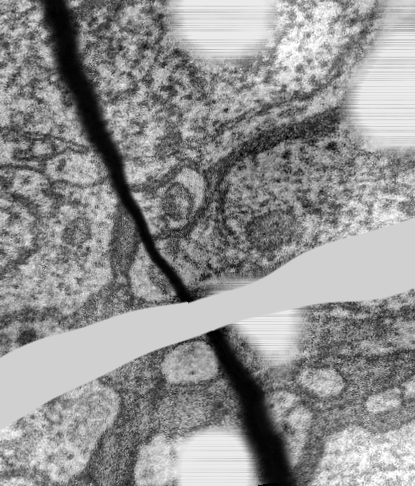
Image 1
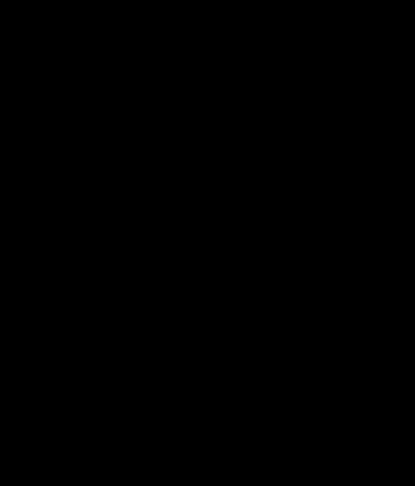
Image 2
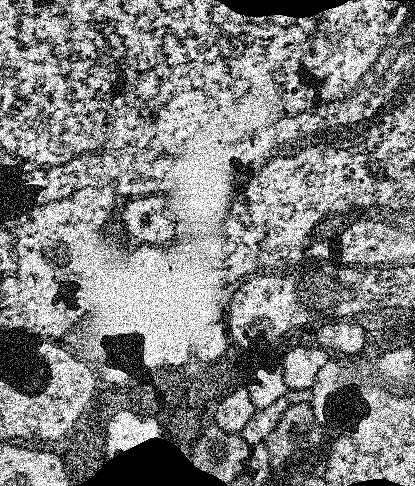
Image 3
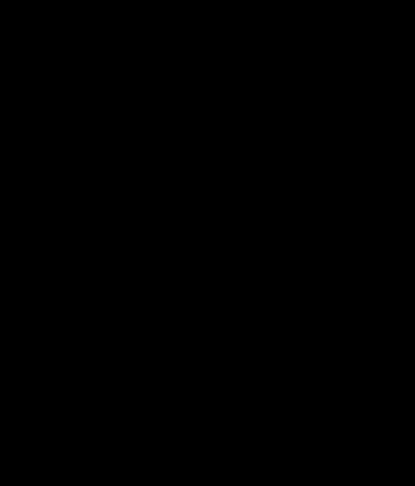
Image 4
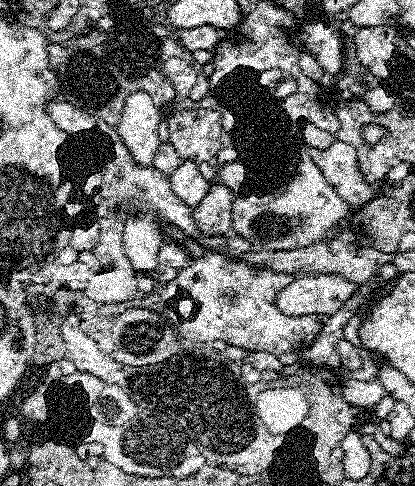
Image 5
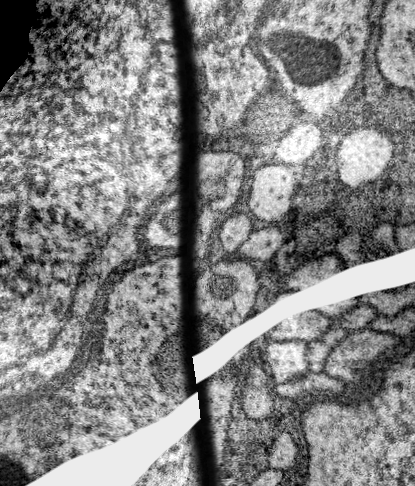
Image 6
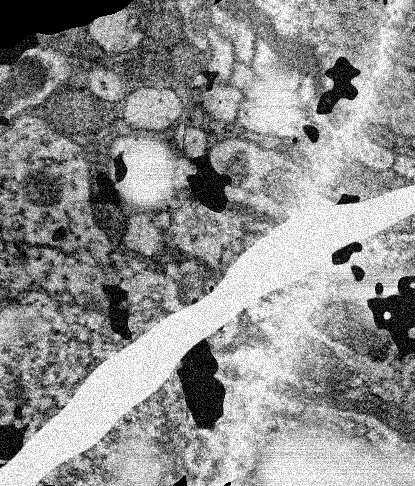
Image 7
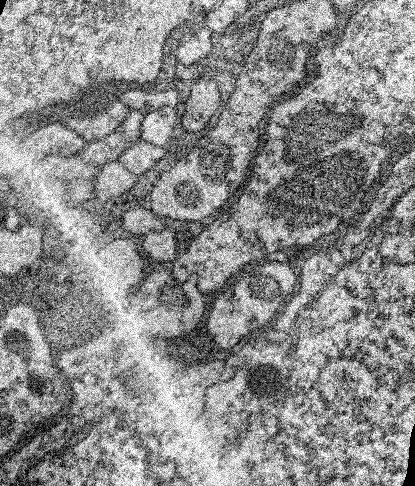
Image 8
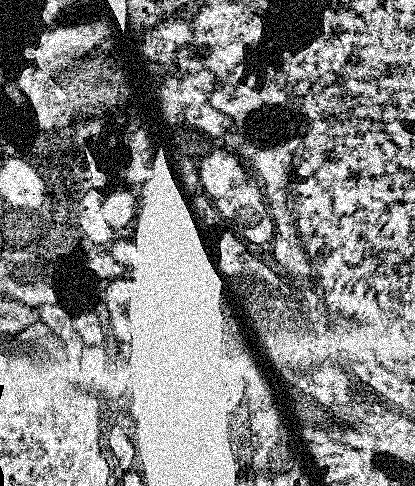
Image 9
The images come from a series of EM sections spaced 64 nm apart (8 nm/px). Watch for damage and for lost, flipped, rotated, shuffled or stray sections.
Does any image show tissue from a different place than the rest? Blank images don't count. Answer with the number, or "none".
5

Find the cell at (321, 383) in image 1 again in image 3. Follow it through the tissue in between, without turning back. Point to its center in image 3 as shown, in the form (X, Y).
(349, 337)

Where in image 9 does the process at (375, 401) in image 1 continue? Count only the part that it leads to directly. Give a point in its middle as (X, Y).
(125, 451)

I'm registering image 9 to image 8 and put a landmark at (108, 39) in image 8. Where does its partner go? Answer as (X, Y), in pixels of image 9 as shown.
(53, 428)

